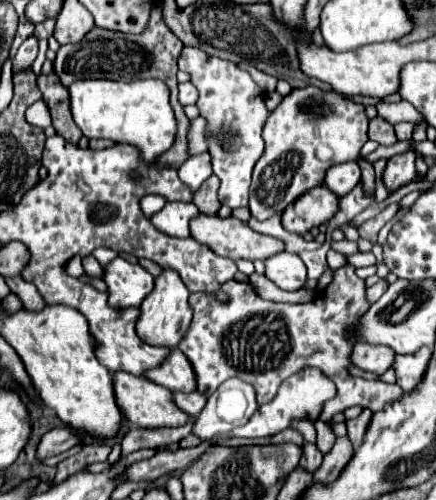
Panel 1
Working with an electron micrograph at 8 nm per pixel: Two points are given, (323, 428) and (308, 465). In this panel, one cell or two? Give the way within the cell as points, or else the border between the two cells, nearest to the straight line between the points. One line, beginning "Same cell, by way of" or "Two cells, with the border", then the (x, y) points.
Two cells, with the border (316, 444), (316, 447), (318, 447), (318, 449), (322, 452), (323, 456)

